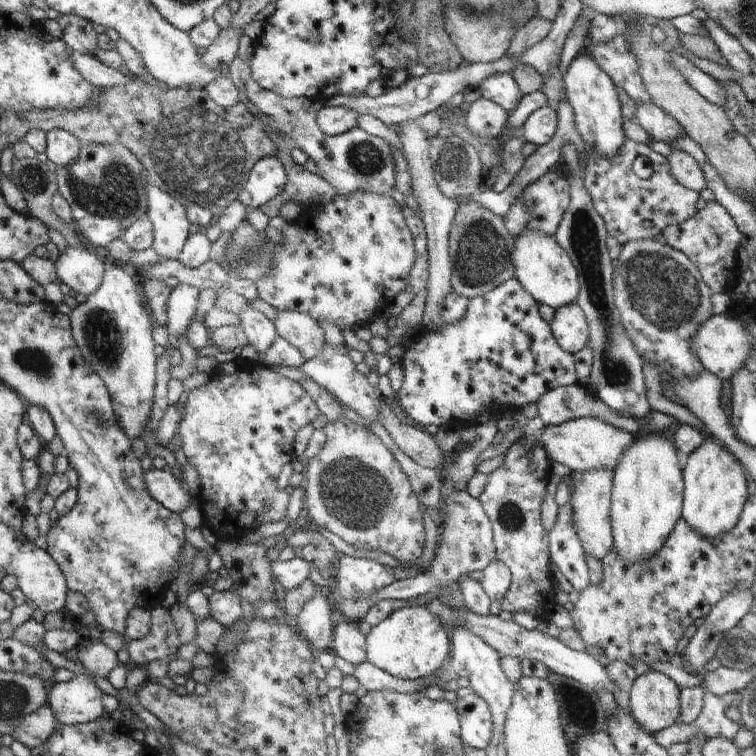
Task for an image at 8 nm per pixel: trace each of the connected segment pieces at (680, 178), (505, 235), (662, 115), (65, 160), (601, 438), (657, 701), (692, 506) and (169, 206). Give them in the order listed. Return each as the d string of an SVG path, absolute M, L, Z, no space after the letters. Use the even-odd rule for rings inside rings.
M674 148L666 158L668 159L672 176L681 185L696 191L698 194L702 189L707 188L703 170L700 170L692 155Z
M466 201L459 205L454 215L449 232L449 259L451 262L451 287L456 294L473 299L486 294L500 286L504 281L513 278L513 262L510 258L513 251L513 236L505 227L501 216L476 201Z
M654 103L637 105L636 118L636 123L640 124L654 141L672 146L680 135L685 134L682 125Z
M54 129L48 131L46 136L46 156L57 167L68 166L78 158L81 144L73 134L62 129Z
M582 417L559 425L546 425L539 441L552 462L560 462L572 471L582 472L597 468L603 471L603 468L607 468L613 472L620 455L632 444L633 438L628 431L609 425L600 419Z
M652 670L648 674L636 677L629 692L629 712L642 730L651 736L677 722L681 709L679 692L680 688L668 674Z
M704 439L693 450L683 468L683 505L681 516L703 537L716 539L719 534L732 530L739 521L750 492L746 487L743 466L730 451L722 449L714 439Z
M147 178L145 186L147 212L153 224L152 248L162 259L177 259L190 236L191 222L186 218L186 209L177 198L153 185Z

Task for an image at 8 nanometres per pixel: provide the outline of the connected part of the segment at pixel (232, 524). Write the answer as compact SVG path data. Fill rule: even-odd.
M237 357L219 364L209 375L209 381L192 389L186 400L178 429L182 439L180 447L187 462L196 468L200 477L201 487L196 501L206 517L204 526L214 531L218 539L237 542L261 523L278 522L287 515L290 495L279 487L278 477L287 463L297 459L293 449L296 433L311 424L320 412L300 383L262 365L258 360ZM264 500L272 502L270 508L264 507Z

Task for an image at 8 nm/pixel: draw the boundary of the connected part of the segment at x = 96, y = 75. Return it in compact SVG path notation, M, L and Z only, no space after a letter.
M70 48L69 57L72 66L81 74L81 77L100 89L125 85L138 80L137 77L131 77L132 74L125 75L118 69L111 69L110 66L107 66L98 57L91 54L81 53Z

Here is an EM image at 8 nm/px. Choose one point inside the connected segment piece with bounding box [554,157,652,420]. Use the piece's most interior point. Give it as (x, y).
(616, 375)

